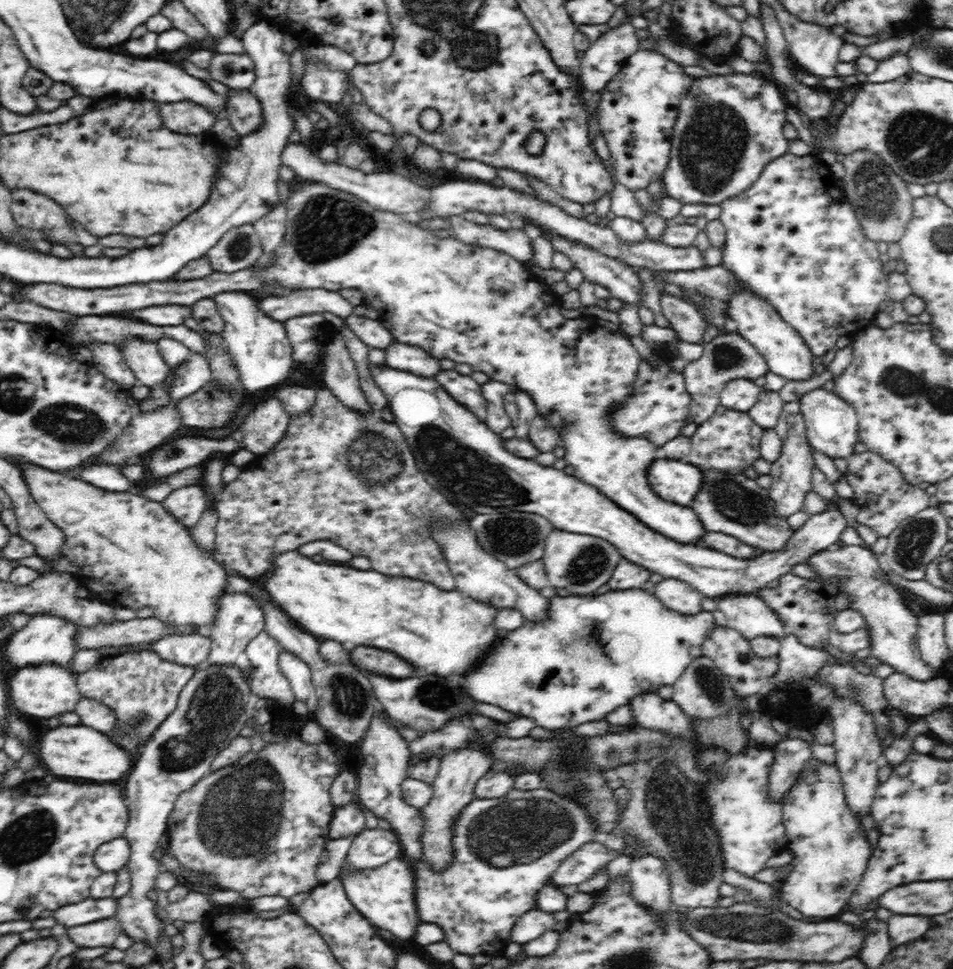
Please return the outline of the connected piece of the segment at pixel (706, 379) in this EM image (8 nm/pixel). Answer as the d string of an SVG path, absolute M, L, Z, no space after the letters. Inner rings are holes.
M737 332L724 333L714 337L710 342L703 343L703 355L695 361L688 362L683 369L684 386L690 393L690 417L689 420L699 424L706 422L716 412L721 404L720 393L722 387L730 380L747 378L756 380L760 376L768 374L768 363L764 357Z

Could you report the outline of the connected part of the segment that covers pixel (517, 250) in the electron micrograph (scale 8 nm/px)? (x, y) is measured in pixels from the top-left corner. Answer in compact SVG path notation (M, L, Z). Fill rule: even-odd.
M454 214L454 216L448 216L448 218L444 219L450 221L450 225L452 225L452 230L454 232L453 236L459 238L466 244L484 246L486 248L493 248L494 250L505 252L523 264L526 262L532 262L532 258L534 258L534 247L532 247L532 243L530 243L531 240L528 238L528 235L526 235L524 229L510 228L507 230L500 230L489 224L480 225L470 222L468 219L464 218L462 214Z

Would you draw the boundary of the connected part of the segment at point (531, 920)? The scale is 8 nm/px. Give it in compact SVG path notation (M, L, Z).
M530 910L518 918L518 922L512 930L512 942L523 945L535 941L545 932L552 931L554 923L554 917L551 913L546 914L542 910Z

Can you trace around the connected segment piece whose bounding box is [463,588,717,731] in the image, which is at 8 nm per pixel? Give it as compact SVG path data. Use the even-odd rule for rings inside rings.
M630 588L626 590L616 590L616 592L608 591L602 596L594 595L569 595L567 597L555 596L550 601L550 608L548 608L549 618L541 621L540 623L532 623L526 621L524 626L514 631L504 632L500 635L500 638L494 642L494 646L478 660L478 666L470 672L464 674L464 680L466 680L464 691L474 698L477 702L484 702L486 704L492 704L514 713L520 717L531 718L535 720L538 727L542 727L548 730L558 729L573 729L575 726L580 726L584 722L594 722L594 720L602 720L604 716L614 712L616 708L628 704L635 696L642 693L656 693L660 687L670 686L680 678L680 675L686 670L686 667L693 662L694 658L698 658L702 654L702 646L704 639L717 628L715 624L712 612L704 611L698 612L695 616L680 615L679 612L674 612L669 608L666 608L663 602L657 598L654 594L648 593L640 588ZM616 634L632 634L636 636L636 640L640 642L640 648L636 652L636 656L626 662L626 664L614 664L608 656L606 656L606 644L612 640L612 636Z

